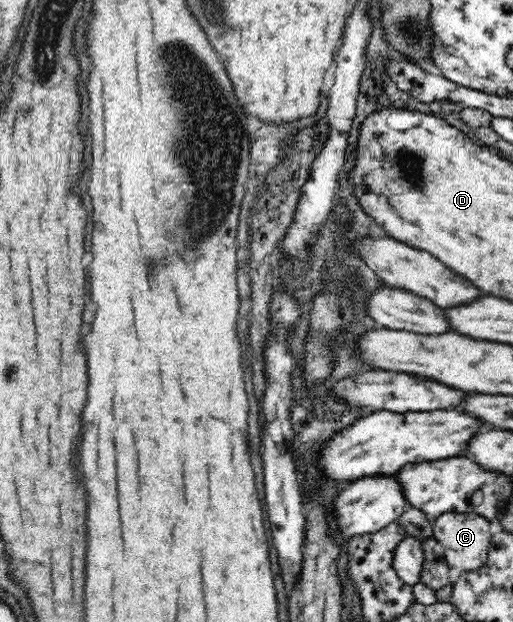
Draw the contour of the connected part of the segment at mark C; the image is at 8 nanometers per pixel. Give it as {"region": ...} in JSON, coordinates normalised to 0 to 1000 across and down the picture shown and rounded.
{"region":[[[862,825],[844,836],[844,865],[865,881],[869,904],[877,913],[926,918],[947,907],[957,873],[955,838],[928,825]]]}

